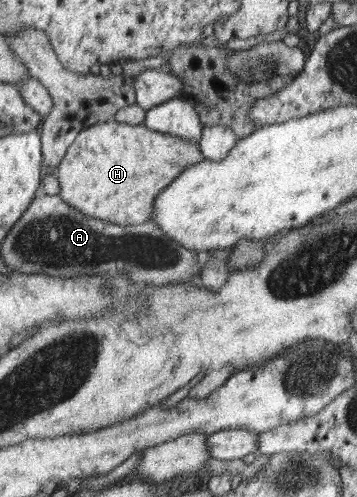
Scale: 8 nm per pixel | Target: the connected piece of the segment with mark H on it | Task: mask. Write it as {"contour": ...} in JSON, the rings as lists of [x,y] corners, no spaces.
{"contour":[[[109,121],[78,132],[55,170],[60,196],[85,216],[119,226],[138,225],[152,218],[153,202],[188,166],[204,156],[197,141],[155,132],[141,125]]]}

